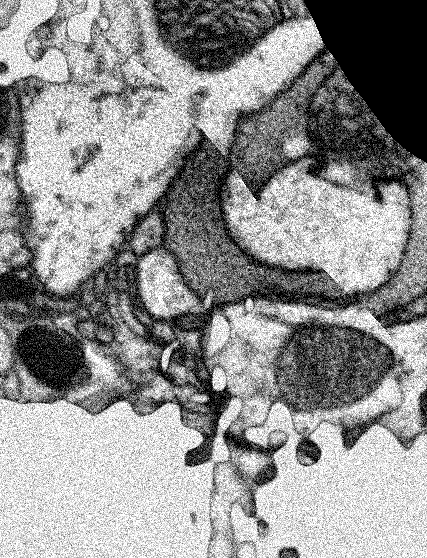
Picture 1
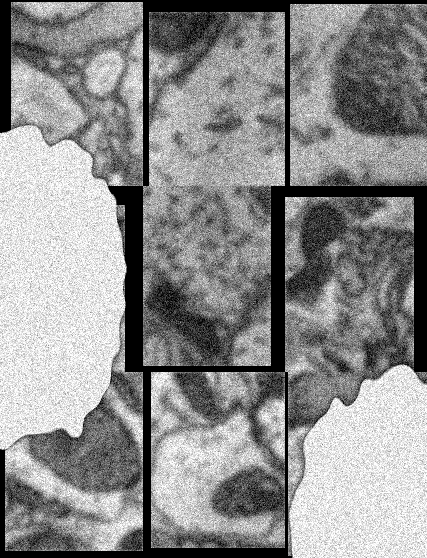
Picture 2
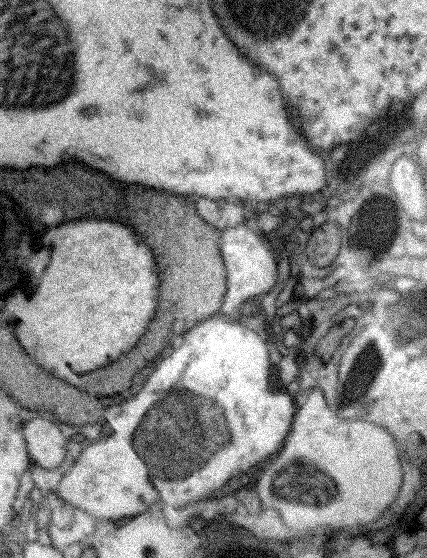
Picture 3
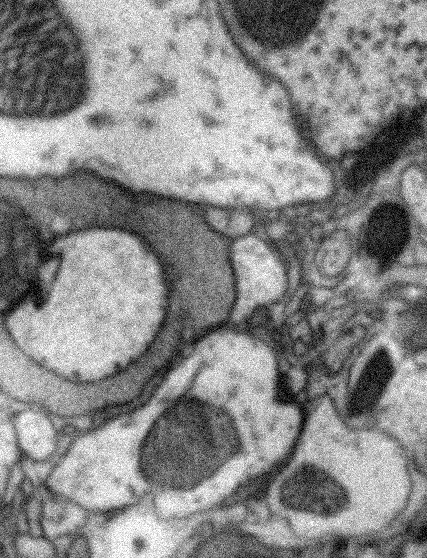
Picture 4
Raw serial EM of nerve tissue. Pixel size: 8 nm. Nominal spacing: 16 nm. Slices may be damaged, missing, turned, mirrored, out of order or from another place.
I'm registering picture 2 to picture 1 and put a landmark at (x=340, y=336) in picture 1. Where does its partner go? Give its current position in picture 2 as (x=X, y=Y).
(x=114, y=429)

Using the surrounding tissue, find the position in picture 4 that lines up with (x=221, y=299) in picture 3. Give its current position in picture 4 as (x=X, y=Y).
(x=230, y=308)

